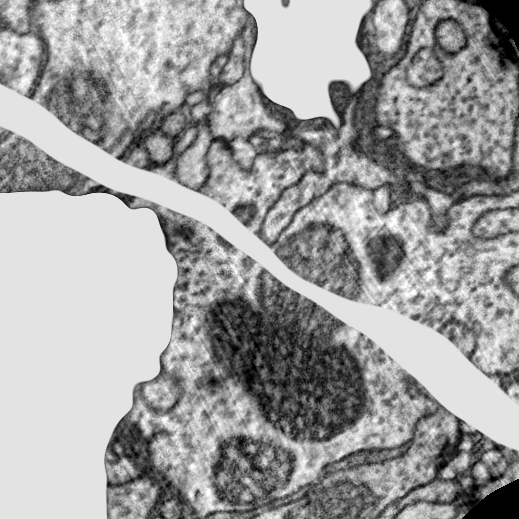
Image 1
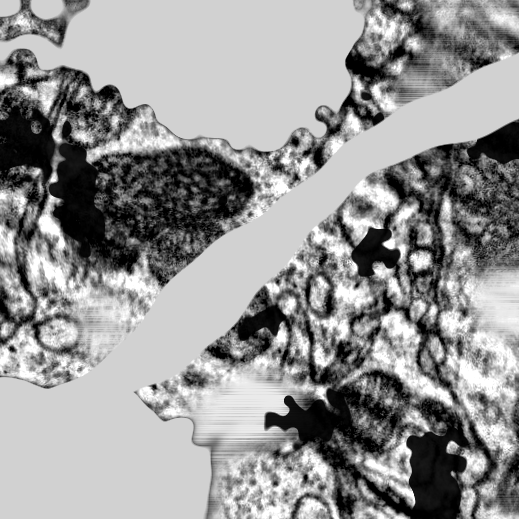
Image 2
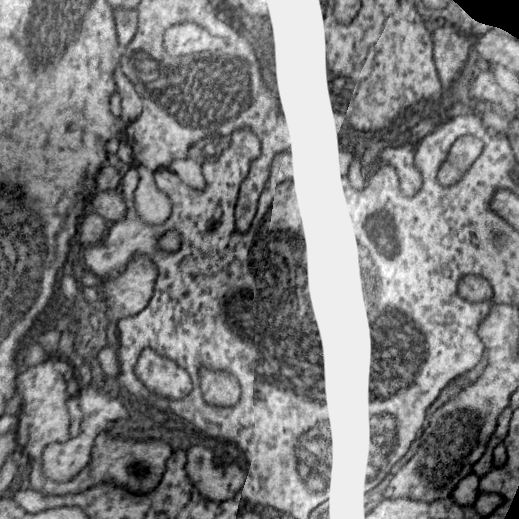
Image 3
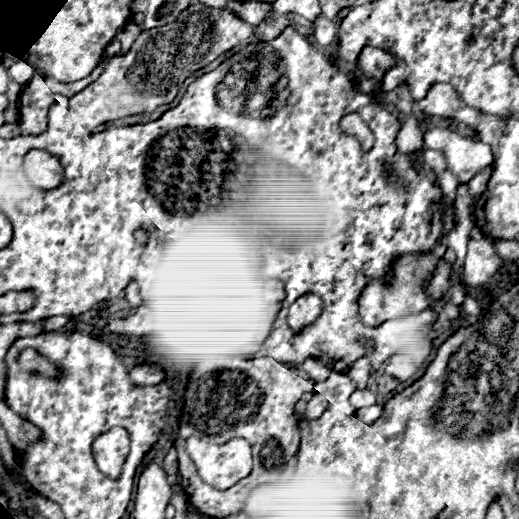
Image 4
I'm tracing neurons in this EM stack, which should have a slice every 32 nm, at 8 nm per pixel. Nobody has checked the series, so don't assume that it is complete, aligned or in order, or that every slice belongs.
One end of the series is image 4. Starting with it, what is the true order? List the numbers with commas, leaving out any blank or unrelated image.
4, 2, 1, 3

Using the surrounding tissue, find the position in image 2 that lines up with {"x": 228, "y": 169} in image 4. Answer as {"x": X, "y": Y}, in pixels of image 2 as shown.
{"x": 137, "y": 191}

